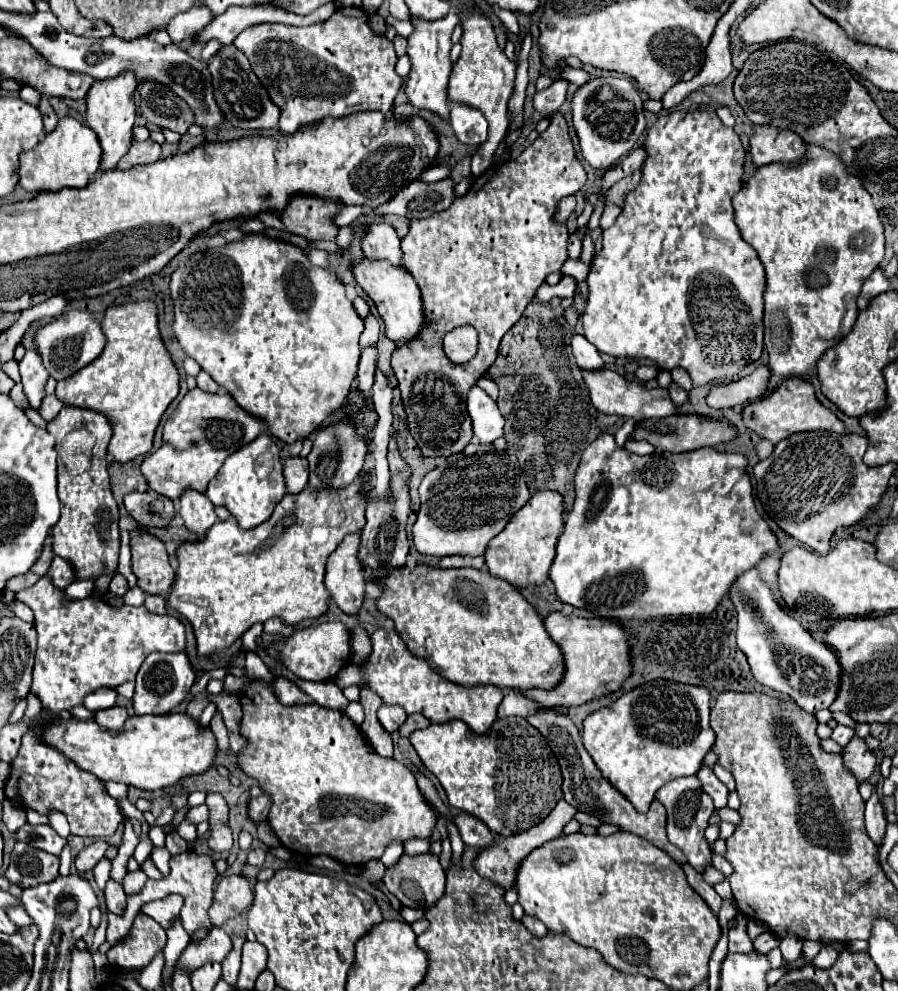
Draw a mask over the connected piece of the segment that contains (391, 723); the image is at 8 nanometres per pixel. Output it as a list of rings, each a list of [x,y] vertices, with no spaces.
[[[382,704],[380,710],[378,710],[378,720],[386,728],[386,732],[396,732],[406,720],[406,710],[400,708],[400,706]]]

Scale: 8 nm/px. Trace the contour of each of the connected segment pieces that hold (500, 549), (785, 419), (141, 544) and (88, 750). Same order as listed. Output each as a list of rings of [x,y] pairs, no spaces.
[[[538,490],[508,522],[508,526],[488,542],[486,564],[496,578],[510,582],[516,588],[528,584],[544,584],[556,554],[556,542],[564,528],[564,498],[552,490]]]
[[[796,376],[782,380],[772,394],[744,406],[742,416],[744,416],[746,428],[756,432],[760,438],[770,440],[772,444],[778,444],[780,440],[788,438],[790,434],[810,432],[810,430],[832,430],[832,432],[844,434],[844,424],[840,422],[840,418],[834,412],[830,412],[826,406],[822,406],[816,400],[812,384],[802,378],[796,378]]]
[[[132,532],[132,572],[146,594],[158,596],[168,594],[176,576],[164,544],[150,534],[138,532]]]
[[[42,714],[30,724],[36,730],[36,738],[48,746],[60,750],[68,760],[76,762],[82,770],[108,782],[122,782],[142,790],[158,790],[172,786],[178,778],[200,774],[208,770],[216,754],[216,738],[212,730],[204,730],[198,722],[190,720],[188,714],[168,716],[130,716],[124,730],[104,730],[94,720],[58,720],[44,724]]]

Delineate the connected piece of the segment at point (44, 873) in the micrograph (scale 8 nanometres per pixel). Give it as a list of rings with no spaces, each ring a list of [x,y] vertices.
[[[16,842],[10,854],[10,866],[6,870],[6,878],[22,888],[38,886],[44,882],[52,882],[58,876],[58,856],[48,854],[44,850],[32,848],[26,842]]]

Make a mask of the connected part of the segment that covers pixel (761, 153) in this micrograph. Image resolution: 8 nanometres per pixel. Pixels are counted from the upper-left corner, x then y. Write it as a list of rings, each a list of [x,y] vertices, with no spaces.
[[[756,126],[750,138],[750,154],[756,166],[772,162],[798,162],[804,158],[806,144],[798,134],[776,126]]]

